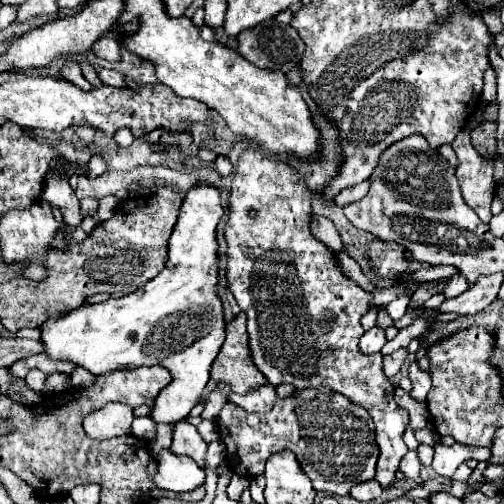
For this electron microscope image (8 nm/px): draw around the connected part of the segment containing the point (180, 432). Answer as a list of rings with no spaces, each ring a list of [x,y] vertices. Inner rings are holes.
[[[186,420],[176,422],[174,436],[172,436],[172,446],[170,446],[170,450],[174,454],[186,454],[186,456],[194,458],[204,469],[206,448],[208,448],[208,444],[202,440],[196,426],[190,426]]]

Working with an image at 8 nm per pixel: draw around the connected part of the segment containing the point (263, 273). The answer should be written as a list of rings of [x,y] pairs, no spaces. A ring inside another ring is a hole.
[[[246,150],[240,160],[238,160],[238,166],[236,166],[236,174],[234,174],[234,180],[232,180],[232,186],[230,186],[230,198],[229,198],[229,214],[228,226],[226,226],[226,278],[228,278],[228,288],[230,292],[234,294],[238,306],[242,312],[246,312],[248,316],[248,336],[250,336],[250,352],[252,352],[252,362],[254,366],[264,374],[264,378],[272,384],[272,386],[278,386],[278,384],[292,384],[294,388],[302,390],[302,388],[320,388],[320,386],[326,386],[326,388],[332,388],[336,390],[338,394],[344,394],[348,400],[356,402],[358,406],[364,406],[370,414],[372,414],[372,420],[374,420],[374,426],[376,426],[376,442],[380,446],[380,458],[378,458],[378,466],[376,466],[376,480],[382,484],[382,486],[392,486],[394,484],[394,474],[398,470],[398,464],[402,460],[402,456],[408,452],[404,440],[402,440],[402,434],[408,426],[408,412],[404,412],[402,408],[396,406],[394,402],[394,386],[390,384],[390,380],[386,378],[384,370],[382,370],[382,354],[376,352],[376,354],[360,354],[360,348],[358,348],[358,342],[364,334],[364,328],[360,324],[360,318],[374,306],[374,298],[372,294],[364,292],[354,280],[350,280],[348,276],[344,276],[344,272],[340,270],[338,262],[336,262],[336,254],[326,246],[322,244],[320,240],[316,240],[310,232],[310,214],[312,214],[312,208],[310,208],[310,190],[306,188],[304,184],[304,176],[300,176],[294,168],[290,168],[286,162],[282,160],[276,160],[276,158],[270,158],[266,156],[262,150]],[[250,210],[256,210],[256,216],[250,218],[248,212]]]

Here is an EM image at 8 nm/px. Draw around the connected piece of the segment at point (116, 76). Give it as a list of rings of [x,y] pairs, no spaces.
[[[92,64],[92,66],[94,66],[94,70],[98,72],[98,78],[100,78],[104,84],[110,84],[110,86],[126,86],[124,76],[122,76],[120,72],[116,72],[116,70],[108,70],[108,68],[102,68],[102,66],[98,66],[98,64]]]

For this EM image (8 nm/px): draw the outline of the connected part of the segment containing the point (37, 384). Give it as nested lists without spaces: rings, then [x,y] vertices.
[[[30,370],[28,376],[26,376],[26,382],[28,382],[28,386],[30,386],[32,390],[42,390],[44,378],[46,378],[44,372],[40,372],[40,370]]]

